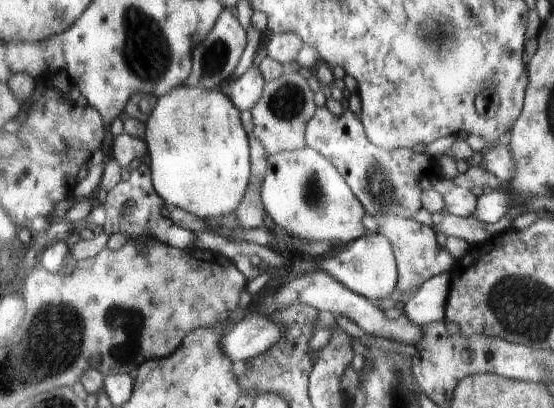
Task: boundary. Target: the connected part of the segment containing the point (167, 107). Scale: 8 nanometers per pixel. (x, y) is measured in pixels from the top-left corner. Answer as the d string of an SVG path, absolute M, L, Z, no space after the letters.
M187 85L174 88L168 95L163 95L158 99L157 108L152 112L151 118L147 122L146 132L145 139L150 146L150 165L153 169L154 183L157 192L166 200L169 207L183 208L199 216L199 218L207 220L213 217L228 215L240 206L250 177L250 144L249 140L247 140L247 134L245 134L245 130L241 126L241 120L239 120L239 109L232 103L232 100L227 98L223 91L218 92L214 89L209 90L199 87L189 88Z

